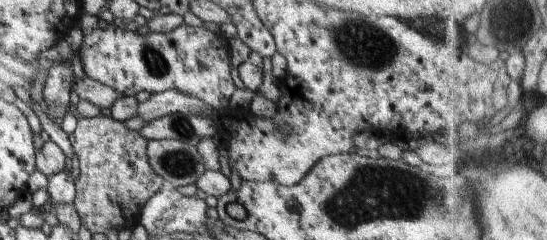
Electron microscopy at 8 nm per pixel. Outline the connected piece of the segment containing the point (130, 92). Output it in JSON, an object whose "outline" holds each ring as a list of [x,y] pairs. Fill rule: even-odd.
{"outline":[[[111,23],[107,29],[86,30],[77,53],[80,60],[83,59],[83,69],[90,79],[113,87],[123,96],[135,96],[140,91],[155,94],[176,90],[219,111],[229,107],[236,89],[227,49],[203,26],[190,27],[183,23],[170,33],[149,31],[141,35]]]}

